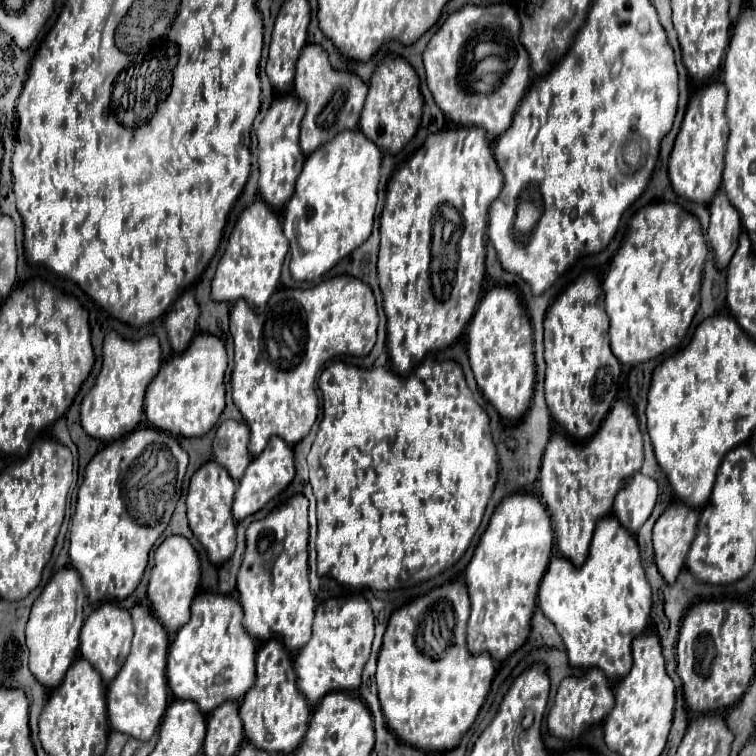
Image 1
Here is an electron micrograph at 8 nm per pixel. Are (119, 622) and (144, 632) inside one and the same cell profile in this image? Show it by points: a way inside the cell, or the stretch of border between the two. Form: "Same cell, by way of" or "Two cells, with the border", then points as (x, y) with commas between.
Two cells, with the border (106, 686), (109, 686), (109, 683), (117, 676), (131, 650), (134, 627), (130, 611)

